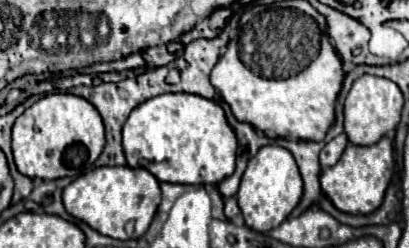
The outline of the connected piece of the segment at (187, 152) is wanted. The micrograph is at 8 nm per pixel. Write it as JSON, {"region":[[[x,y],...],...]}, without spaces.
{"region":[[[184,92],[160,94],[138,104],[122,128],[122,146],[130,168],[146,168],[160,182],[198,184],[198,186],[218,184],[220,180],[230,176],[236,168],[238,142],[234,128],[226,120],[224,108],[214,100],[202,98],[198,94],[184,94]]]}

